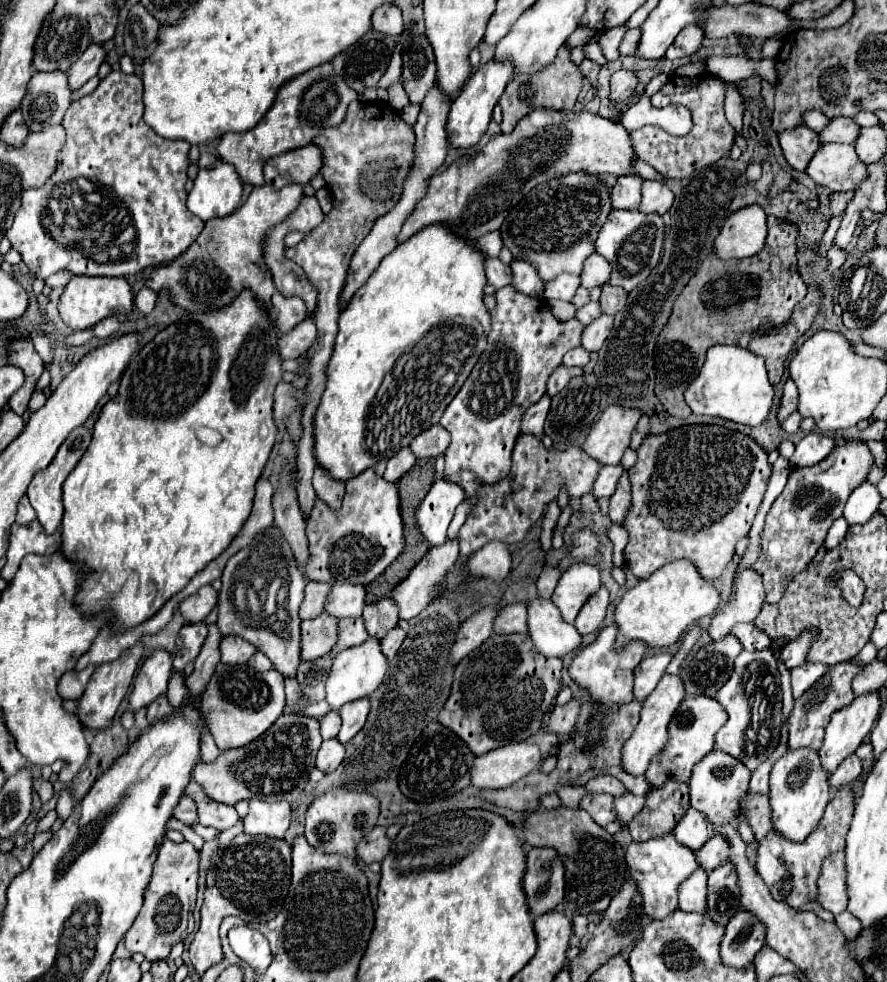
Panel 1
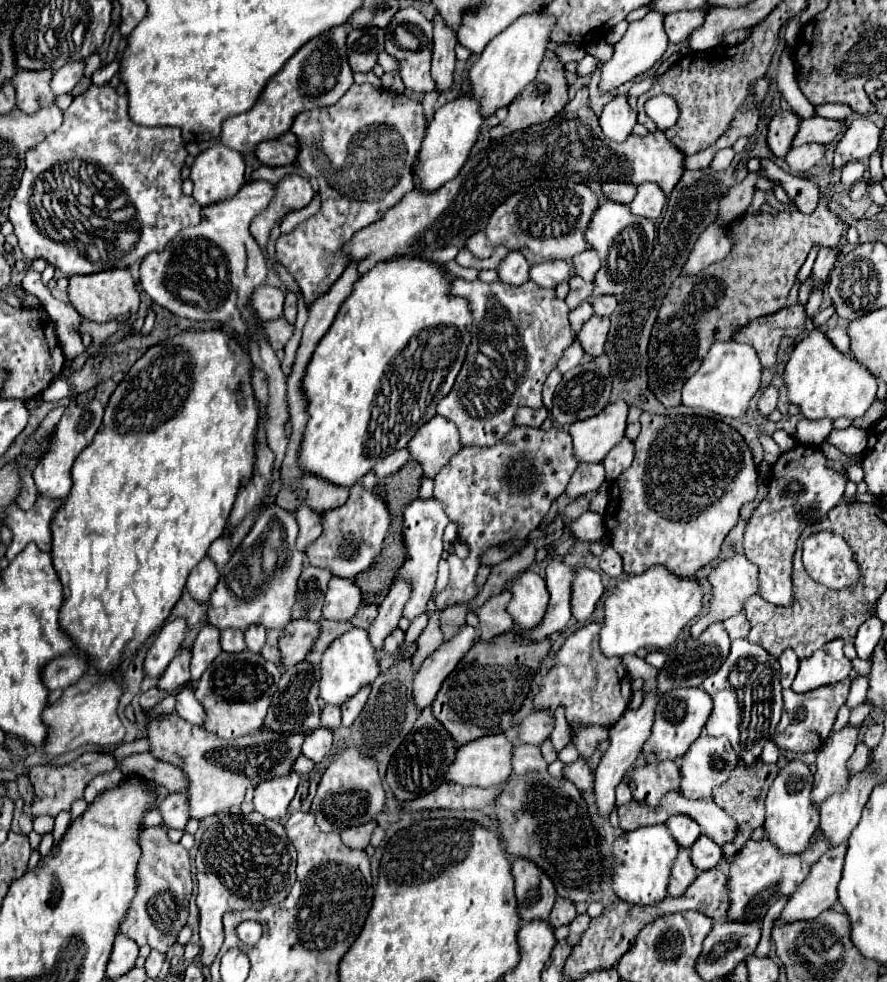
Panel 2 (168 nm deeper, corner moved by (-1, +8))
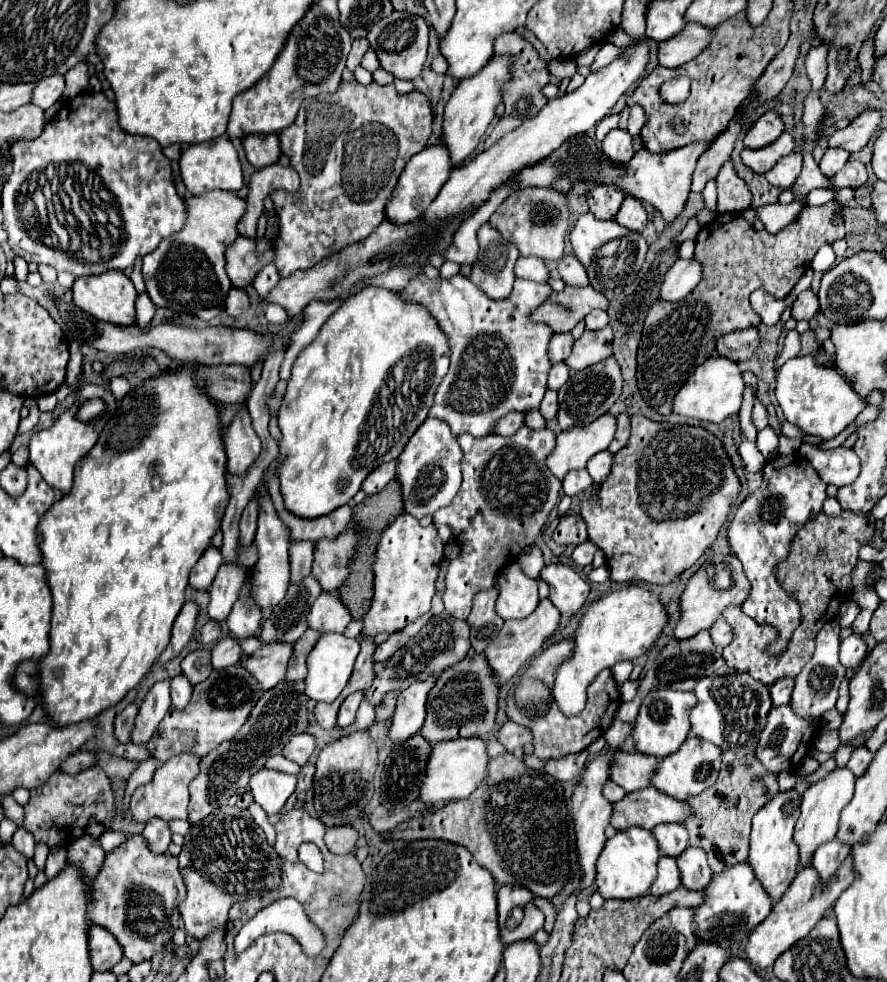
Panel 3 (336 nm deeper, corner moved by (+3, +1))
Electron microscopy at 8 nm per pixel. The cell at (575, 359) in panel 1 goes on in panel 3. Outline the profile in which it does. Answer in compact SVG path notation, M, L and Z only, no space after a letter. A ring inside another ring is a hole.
M565 362L555 364L555 366L551 368L551 372L549 372L547 388L549 388L549 390L559 390L559 388L567 382L567 378L569 378L569 368L567 368L567 364L565 364Z

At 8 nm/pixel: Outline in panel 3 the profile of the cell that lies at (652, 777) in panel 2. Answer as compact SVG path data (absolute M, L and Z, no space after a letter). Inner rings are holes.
M617 750L615 758L611 760L609 778L627 792L639 790L651 784L651 776L657 764L659 760L653 758L651 754L637 754L637 750L635 752Z

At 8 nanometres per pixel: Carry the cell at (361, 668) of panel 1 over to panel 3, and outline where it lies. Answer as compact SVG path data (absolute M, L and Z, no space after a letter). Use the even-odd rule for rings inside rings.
M321 634L307 658L305 694L315 702L333 702L345 688L357 654L359 654L359 640L345 638L343 634Z

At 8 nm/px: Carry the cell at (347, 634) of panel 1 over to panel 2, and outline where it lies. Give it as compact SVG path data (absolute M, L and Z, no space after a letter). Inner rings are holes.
M321 621L321 635L313 647L313 651L307 655L307 661L311 661L313 665L317 665L321 661L321 655L325 653L325 649L333 643L333 639L345 635L345 631L351 631L353 623L351 621Z

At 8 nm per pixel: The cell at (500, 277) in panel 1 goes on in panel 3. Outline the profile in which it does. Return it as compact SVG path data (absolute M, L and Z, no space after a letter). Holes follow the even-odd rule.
M495 194L489 198L489 202L485 202L479 208L479 214L473 214L471 218L467 218L455 238L453 238L453 246L449 246L449 254L445 254L445 260L457 262L457 264L471 264L477 258L479 252L479 244L477 244L477 230L479 226L489 220L489 216L495 212L495 208L499 206L499 202L495 204Z

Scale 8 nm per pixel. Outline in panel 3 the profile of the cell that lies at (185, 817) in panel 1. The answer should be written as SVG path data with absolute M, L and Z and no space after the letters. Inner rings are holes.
M153 818L149 824L145 824L143 838L149 844L151 852L165 854L167 852L167 846L171 844L171 832L169 832L167 822L161 820L161 818Z

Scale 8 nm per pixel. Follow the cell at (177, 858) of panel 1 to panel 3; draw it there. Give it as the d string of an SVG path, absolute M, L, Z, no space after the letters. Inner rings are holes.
M139 834L139 836L125 840L111 854L105 854L103 870L99 872L99 876L95 878L95 882L91 886L89 920L103 926L105 930L109 930L117 938L117 942L121 944L123 956L129 958L133 964L139 964L143 960L149 960L153 954L165 950L167 942L171 940L173 932L177 930L177 924L179 924L177 904L185 898L185 894L187 894L187 890L185 890L183 878L179 874L177 860L171 858L169 854L153 856L149 846L145 844L143 836Z

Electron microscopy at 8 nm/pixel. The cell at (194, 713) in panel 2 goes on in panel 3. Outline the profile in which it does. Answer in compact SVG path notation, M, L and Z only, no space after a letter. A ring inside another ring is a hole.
M183 674L173 676L169 682L171 682L171 704L173 704L173 708L183 710L191 700L193 686L189 684L189 680Z

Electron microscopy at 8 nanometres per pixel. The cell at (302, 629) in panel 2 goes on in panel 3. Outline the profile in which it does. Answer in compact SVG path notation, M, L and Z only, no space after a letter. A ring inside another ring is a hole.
M285 642L261 644L261 648L255 654L241 658L241 666L245 666L249 674L253 674L257 682L261 682L263 692L267 692L285 678L287 660L291 652L293 652L293 644L285 644Z

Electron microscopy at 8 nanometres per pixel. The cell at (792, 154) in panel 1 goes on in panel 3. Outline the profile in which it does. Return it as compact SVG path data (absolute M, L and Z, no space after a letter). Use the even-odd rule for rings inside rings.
M769 110L755 120L751 130L745 134L743 142L747 148L757 150L757 148L763 148L763 146L775 142L781 134L783 134L783 120L779 118L779 114L775 110Z

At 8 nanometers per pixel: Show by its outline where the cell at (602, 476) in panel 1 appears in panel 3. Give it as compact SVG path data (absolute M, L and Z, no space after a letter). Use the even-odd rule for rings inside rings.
M571 470L565 478L563 478L563 490L569 496L577 496L579 492L587 490L593 484L591 476L587 470Z

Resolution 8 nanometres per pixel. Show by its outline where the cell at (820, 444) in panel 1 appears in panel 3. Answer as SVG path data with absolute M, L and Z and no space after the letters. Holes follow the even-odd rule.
M803 444L798 453L809 460L809 463L827 484L847 486L859 474L859 458L853 452L853 448L839 446L839 448L823 452L814 445Z

